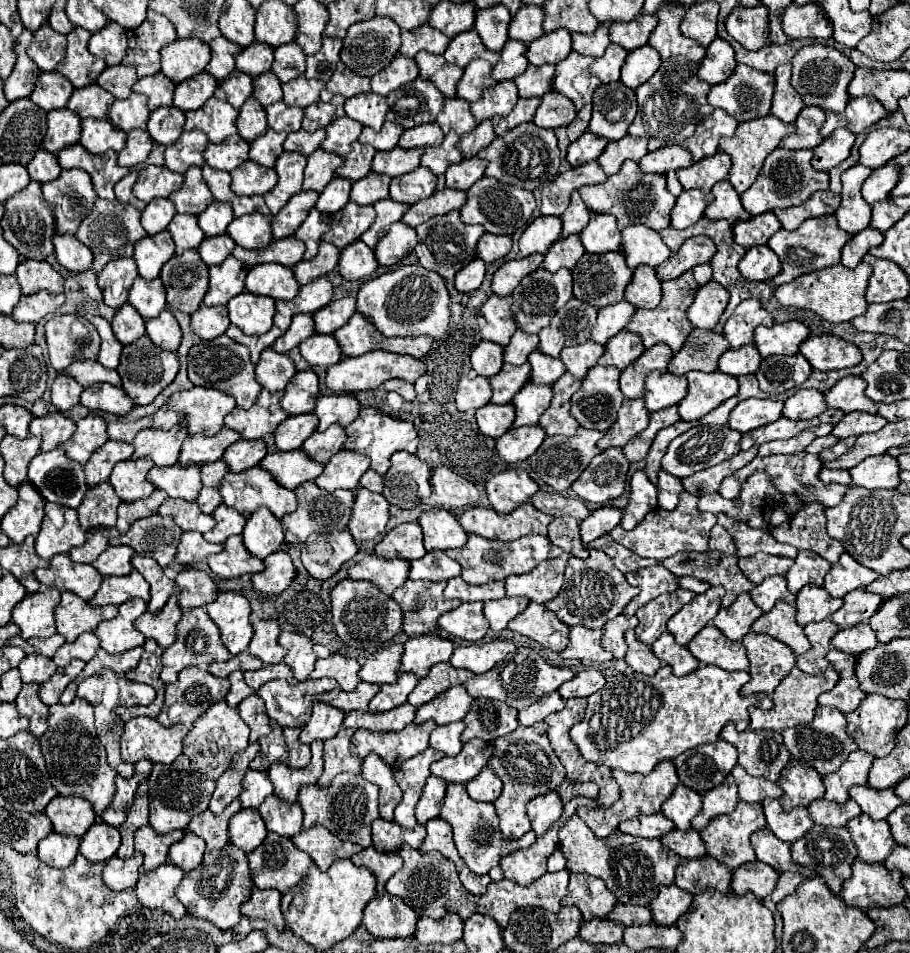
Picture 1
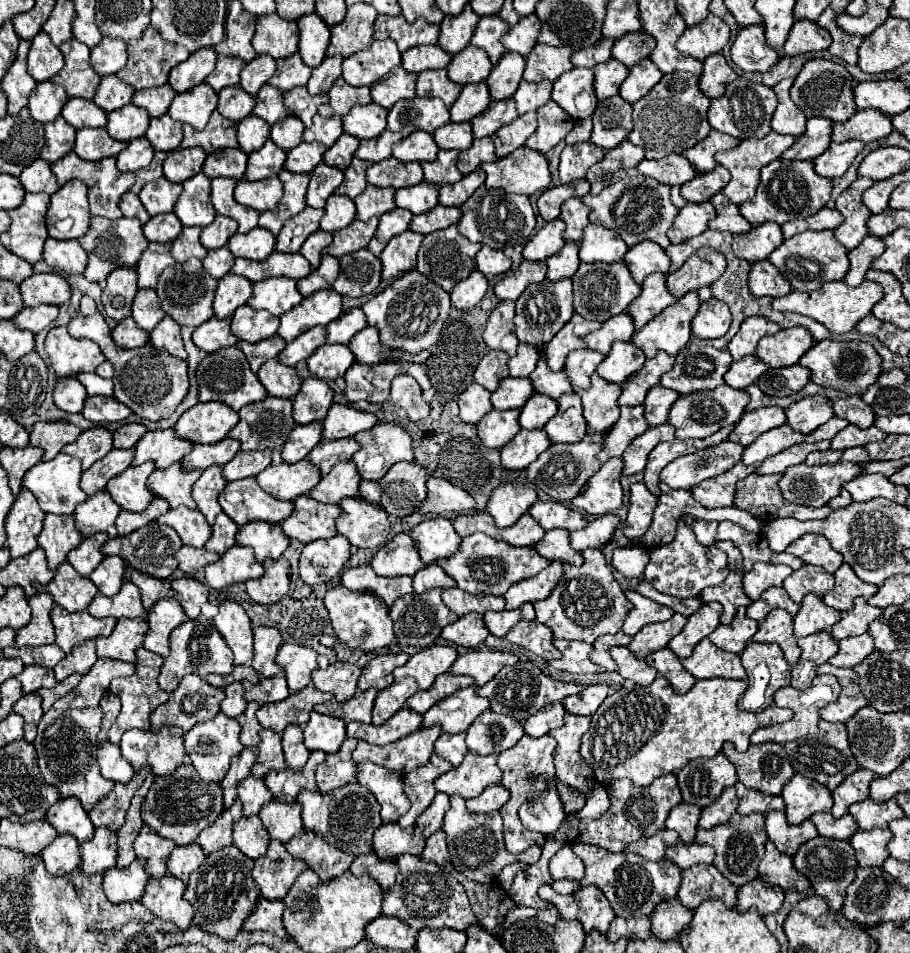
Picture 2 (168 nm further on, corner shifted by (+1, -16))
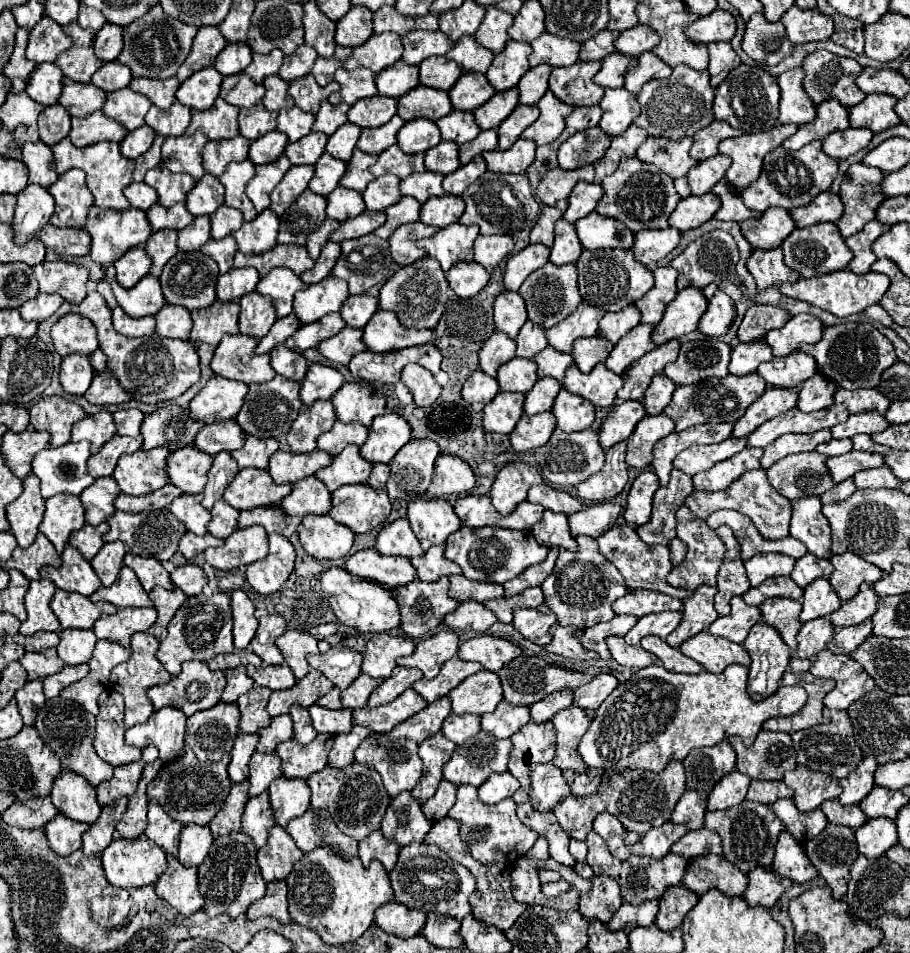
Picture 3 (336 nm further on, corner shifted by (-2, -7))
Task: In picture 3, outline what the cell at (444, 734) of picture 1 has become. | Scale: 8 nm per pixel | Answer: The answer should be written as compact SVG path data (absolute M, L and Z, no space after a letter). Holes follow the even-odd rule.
M452 713L444 719L444 735L454 743L464 743L468 737L474 737L480 731L480 715L456 715Z

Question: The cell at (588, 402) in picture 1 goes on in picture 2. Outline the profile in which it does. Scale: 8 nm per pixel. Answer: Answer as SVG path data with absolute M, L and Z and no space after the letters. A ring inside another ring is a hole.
M593 374L591 388L575 392L583 400L583 416L587 420L589 434L595 432L609 432L609 428L619 420L619 404L617 398L621 394L619 384L609 384L607 380L601 380L597 374Z

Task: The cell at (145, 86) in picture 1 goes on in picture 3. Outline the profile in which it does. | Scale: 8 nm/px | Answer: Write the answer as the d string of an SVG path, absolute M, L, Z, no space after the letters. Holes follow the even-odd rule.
M136 77L130 83L132 91L146 95L160 109L168 109L176 101L174 95L176 95L178 87L180 87L180 81L176 77L170 77L164 81L156 81L156 79L148 79L148 77Z

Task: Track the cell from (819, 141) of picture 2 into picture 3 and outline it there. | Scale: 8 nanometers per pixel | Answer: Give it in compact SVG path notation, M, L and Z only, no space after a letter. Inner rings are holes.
M838 99L824 101L816 109L818 109L816 119L808 125L800 125L798 133L782 143L784 149L800 149L800 147L808 145L810 141L824 139L832 131L844 131L850 127L848 125L848 109Z

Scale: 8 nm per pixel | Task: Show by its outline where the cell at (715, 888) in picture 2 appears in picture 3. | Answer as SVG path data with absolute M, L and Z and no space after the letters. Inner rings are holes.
M702 855L688 861L682 885L698 895L708 889L720 889L726 895L742 895L748 877L722 855Z

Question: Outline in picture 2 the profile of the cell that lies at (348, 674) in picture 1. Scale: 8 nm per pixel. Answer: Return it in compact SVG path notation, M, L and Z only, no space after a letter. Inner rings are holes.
M335 662L325 670L315 670L311 674L311 682L317 690L331 692L337 700L345 702L357 692L357 678L361 670L347 662Z

